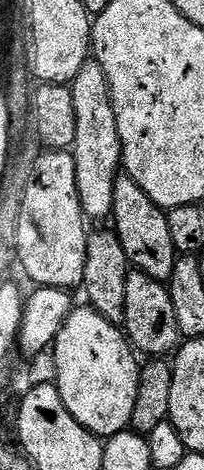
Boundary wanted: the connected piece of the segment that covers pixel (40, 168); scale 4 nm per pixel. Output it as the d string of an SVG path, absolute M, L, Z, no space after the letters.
M46 150L38 157L36 166L32 170L32 178L28 182L28 190L24 190L24 206L20 210L20 234L18 235L18 250L16 253L17 263L22 264L22 268L26 271L26 276L40 288L64 288L67 290L76 290L82 288L84 282L84 258L86 257L86 237L88 235L88 217L82 210L80 202L80 194L76 190L76 162L74 161L74 153L70 150Z

